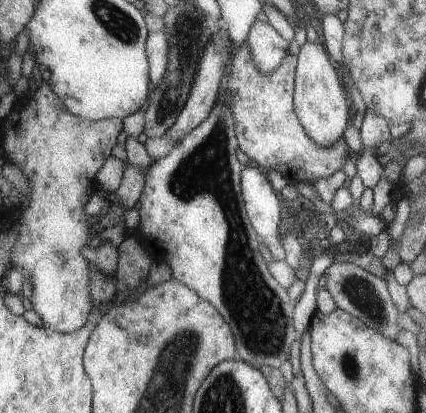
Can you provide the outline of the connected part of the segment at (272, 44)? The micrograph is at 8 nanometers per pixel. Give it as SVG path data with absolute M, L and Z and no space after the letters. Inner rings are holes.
M259 20L249 31L246 43L251 47L252 61L265 74L274 73L290 50L290 44L269 23Z

